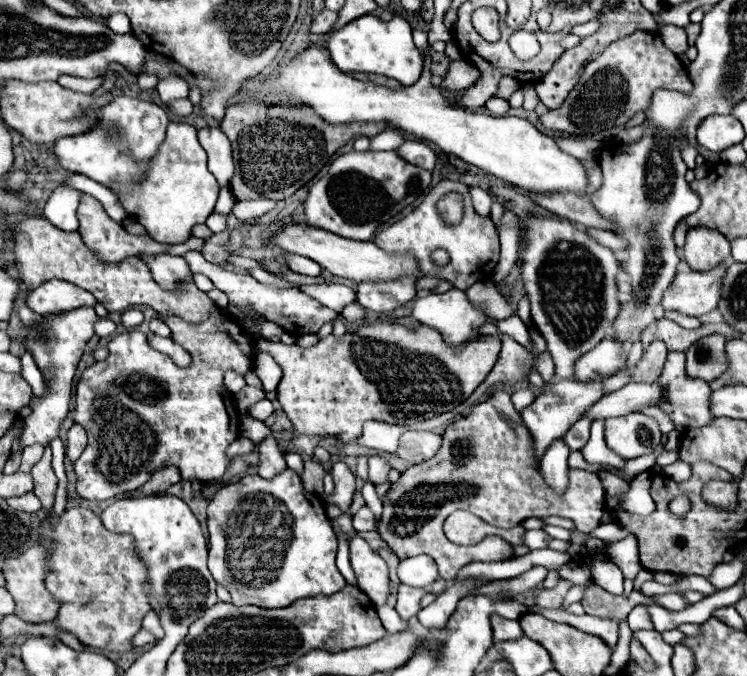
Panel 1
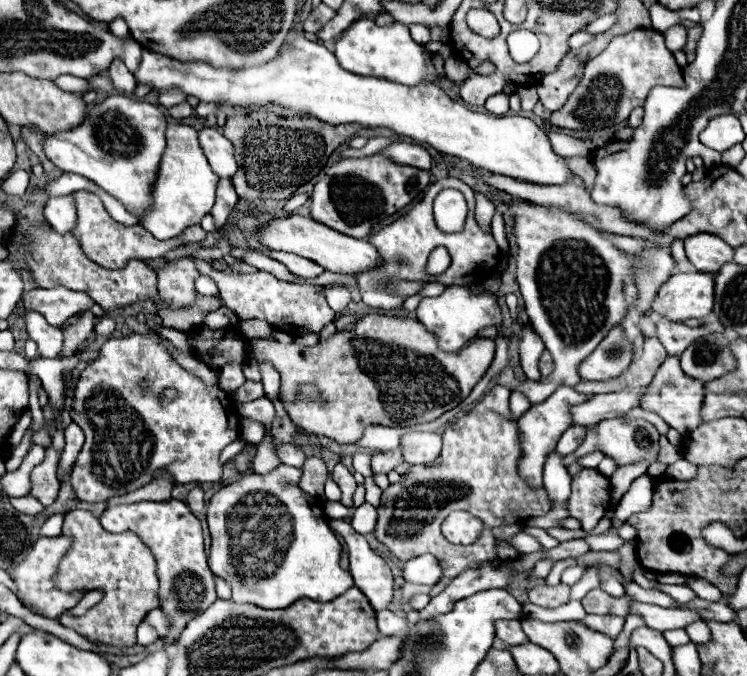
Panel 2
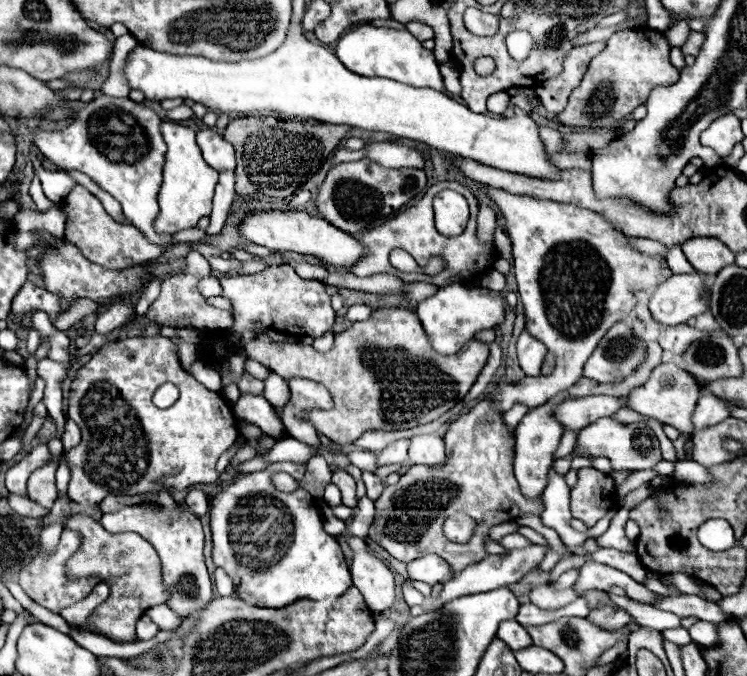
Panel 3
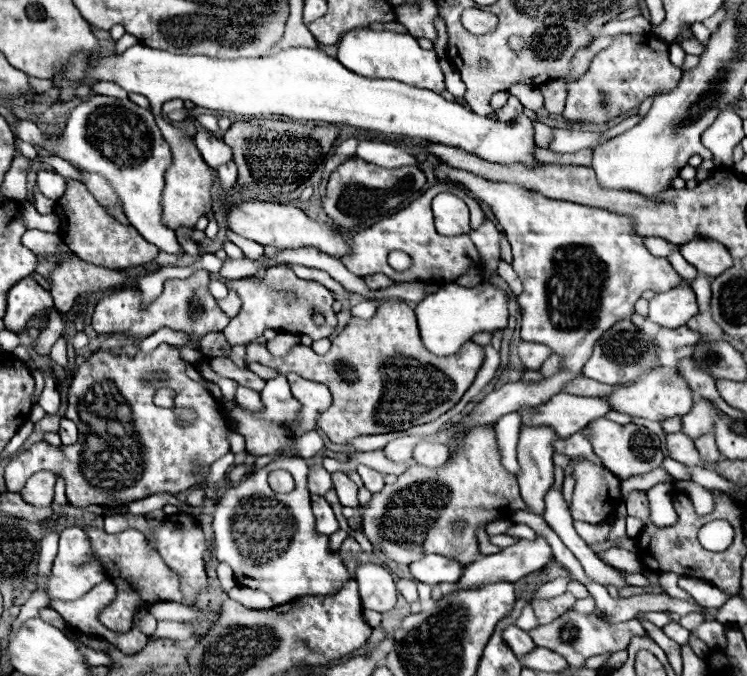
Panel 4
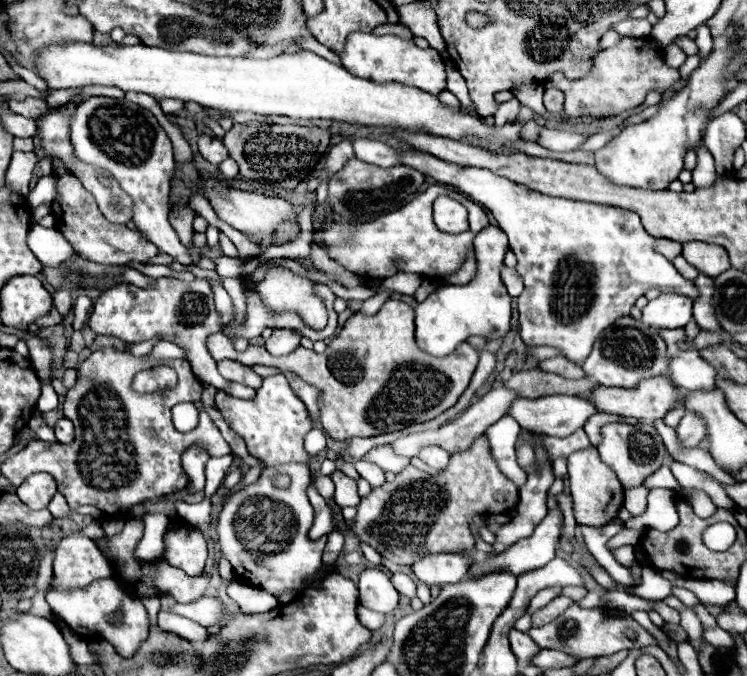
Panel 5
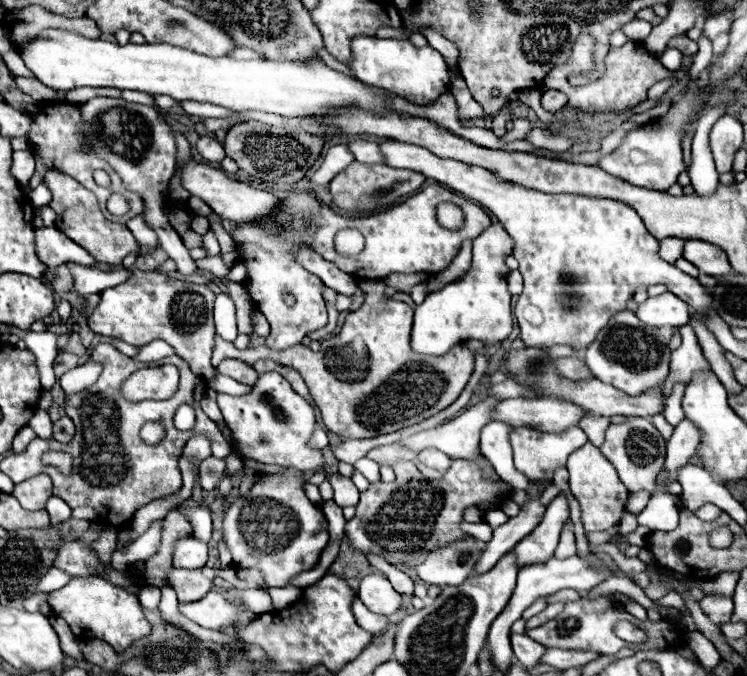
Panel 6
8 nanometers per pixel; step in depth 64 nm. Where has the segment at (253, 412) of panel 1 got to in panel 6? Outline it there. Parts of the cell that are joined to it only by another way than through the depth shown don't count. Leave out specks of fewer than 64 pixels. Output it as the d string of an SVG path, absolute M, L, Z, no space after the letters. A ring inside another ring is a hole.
M218 374L212 382L208 382L210 388L214 388L216 392L224 392L224 394L232 394L232 396L242 396L250 392L250 386L244 386L232 378L226 378L222 374Z

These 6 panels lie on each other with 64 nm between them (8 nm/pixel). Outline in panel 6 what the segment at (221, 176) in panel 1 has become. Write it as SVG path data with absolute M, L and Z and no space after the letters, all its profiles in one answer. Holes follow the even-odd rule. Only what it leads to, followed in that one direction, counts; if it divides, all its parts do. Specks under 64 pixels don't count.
M202 136L202 138L198 140L196 148L198 148L198 152L200 152L208 162L220 162L220 160L224 160L224 156L226 156L224 146L222 146L218 140L210 138L210 136Z

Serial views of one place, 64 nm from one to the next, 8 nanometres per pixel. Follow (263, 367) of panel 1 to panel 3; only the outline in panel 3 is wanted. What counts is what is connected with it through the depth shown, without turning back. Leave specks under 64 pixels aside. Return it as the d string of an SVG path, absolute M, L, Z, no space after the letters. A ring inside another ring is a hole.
M274 372L268 374L268 378L264 381L264 396L274 408L284 408L290 402L290 390L288 384Z

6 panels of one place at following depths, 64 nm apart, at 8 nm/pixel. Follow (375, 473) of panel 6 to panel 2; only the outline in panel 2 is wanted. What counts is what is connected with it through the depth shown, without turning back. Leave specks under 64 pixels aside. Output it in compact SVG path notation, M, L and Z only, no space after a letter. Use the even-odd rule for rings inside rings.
M372 476L366 478L364 488L366 488L366 502L372 504L374 508L378 508L378 506L380 506L380 494L382 494L382 490L374 484L374 478L372 478Z

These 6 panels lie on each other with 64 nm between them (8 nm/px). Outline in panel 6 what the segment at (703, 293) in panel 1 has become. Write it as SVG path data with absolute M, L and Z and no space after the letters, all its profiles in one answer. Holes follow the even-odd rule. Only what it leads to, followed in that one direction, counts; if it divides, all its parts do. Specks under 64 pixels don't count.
M664 292L664 294L648 298L644 304L640 304L636 316L642 322L656 326L656 328L660 328L660 326L680 328L680 326L688 324L688 320L690 320L690 306L684 300L680 300L678 296Z

